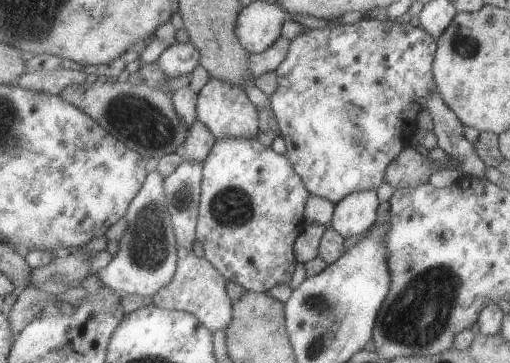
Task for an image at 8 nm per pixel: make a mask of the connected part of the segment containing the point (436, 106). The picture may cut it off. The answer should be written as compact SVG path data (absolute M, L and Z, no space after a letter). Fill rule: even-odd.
M437 91L428 92L428 99L423 108L432 118L432 131L436 138L436 146L439 146L449 157L459 161L461 174L480 179L485 177L486 166L473 151L472 144L463 137L462 124L441 100Z

